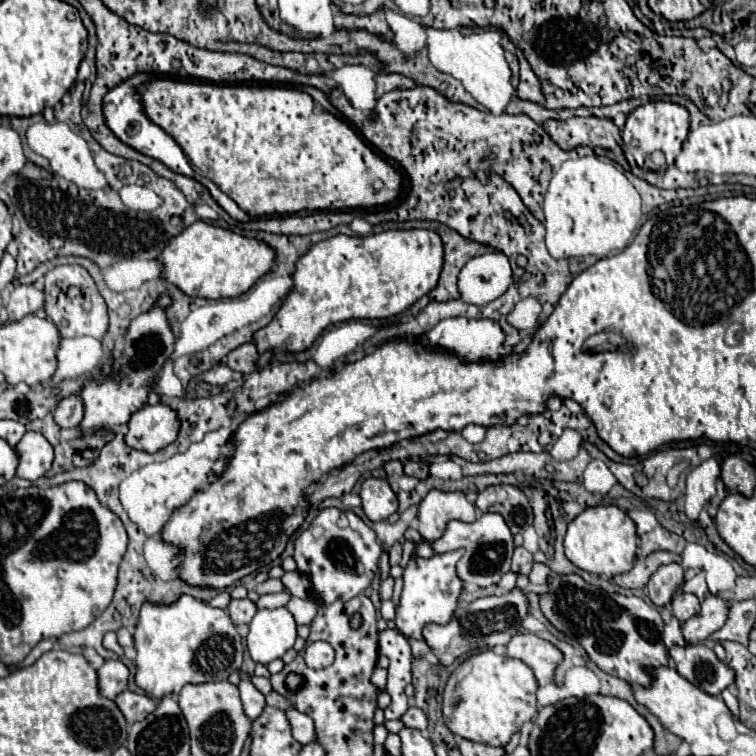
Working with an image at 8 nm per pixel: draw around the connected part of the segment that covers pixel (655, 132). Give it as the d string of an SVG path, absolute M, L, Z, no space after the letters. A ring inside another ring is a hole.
M647 102L639 108L635 108L629 116L627 116L627 122L625 122L625 128L621 132L623 136L623 142L625 146L631 150L631 154L635 154L637 158L637 164L641 168L649 168L651 160L649 160L649 154L653 152L661 152L665 156L665 166L671 166L677 158L677 154L681 152L681 144L685 142L689 134L689 112L679 106L679 104L673 104L673 102Z

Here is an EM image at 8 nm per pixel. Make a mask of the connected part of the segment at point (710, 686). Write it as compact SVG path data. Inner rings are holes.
M675 644L669 650L669 656L675 662L677 672L707 694L721 694L721 690L733 684L733 670L719 662L715 652L711 652L707 646Z

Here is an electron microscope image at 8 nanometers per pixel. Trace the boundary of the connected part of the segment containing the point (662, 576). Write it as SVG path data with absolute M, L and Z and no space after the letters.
M677 562L659 566L647 584L647 594L653 600L653 604L657 606L669 604L673 598L673 592L683 584L683 576L685 576L685 570Z

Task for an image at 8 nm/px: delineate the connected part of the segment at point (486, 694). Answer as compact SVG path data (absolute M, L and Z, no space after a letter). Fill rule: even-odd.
M481 650L461 662L453 670L449 684L443 694L443 720L445 726L461 738L505 746L523 722L533 720L537 714L537 680L531 668L521 660L499 656L493 650Z

